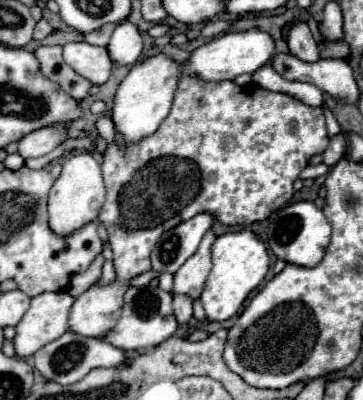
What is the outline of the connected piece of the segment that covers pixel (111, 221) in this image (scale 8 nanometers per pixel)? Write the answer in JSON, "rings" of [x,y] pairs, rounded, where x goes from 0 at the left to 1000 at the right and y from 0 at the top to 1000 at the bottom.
{"rings":[[[504,190],[493,200],[471,280],[421,340],[405,340],[361,365],[344,365],[328,335],[317,345],[317,360],[300,360],[284,385],[278,420],[295,490],[273,530],[273,555],[284,555],[306,585],[300,610],[328,700],[300,715],[262,710],[212,740],[190,785],[190,825],[223,840],[284,840],[322,810],[355,700],[416,675],[410,635],[455,575],[471,575],[554,530],[587,535],[598,555],[620,565],[725,555],[802,500],[813,485],[807,455],[824,430],[868,385],[890,385],[906,360],[890,270],[846,265],[796,235],[747,230],[708,210],[653,215],[631,200],[559,205],[537,190]]]}

